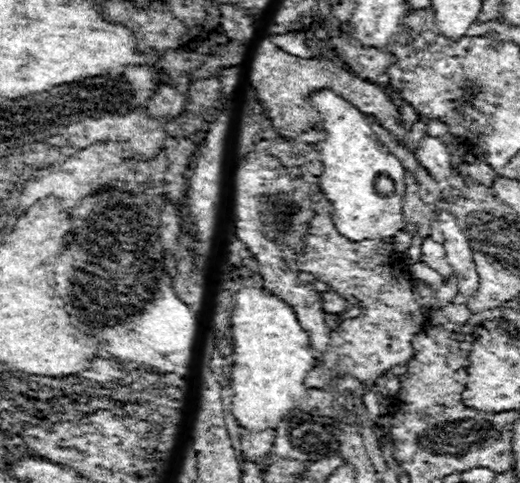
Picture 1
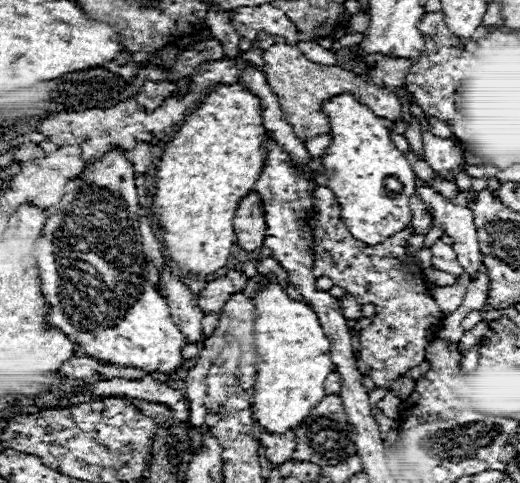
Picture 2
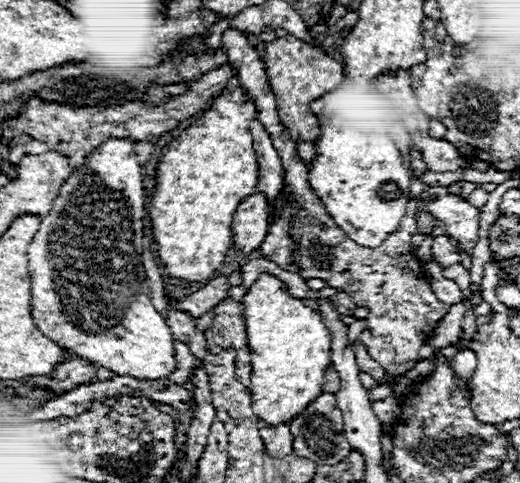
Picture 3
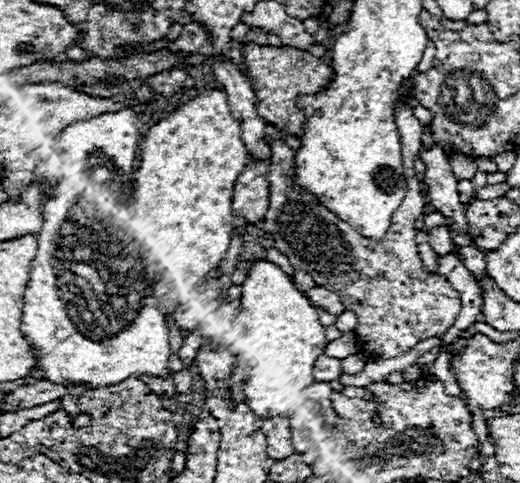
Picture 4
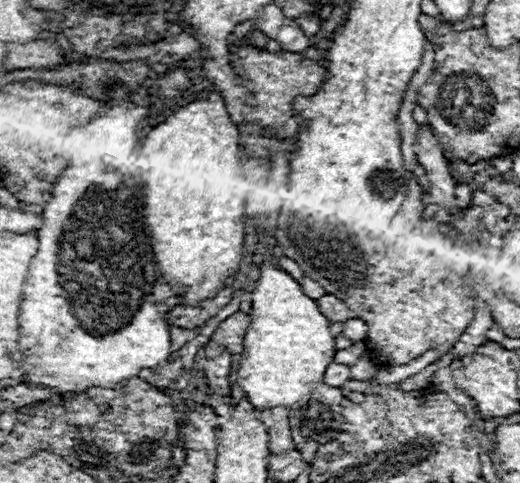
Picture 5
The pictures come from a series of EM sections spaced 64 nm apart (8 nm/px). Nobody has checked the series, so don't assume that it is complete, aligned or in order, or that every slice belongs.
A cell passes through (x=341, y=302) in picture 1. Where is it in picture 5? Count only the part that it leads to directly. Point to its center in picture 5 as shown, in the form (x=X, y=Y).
(x=335, y=311)

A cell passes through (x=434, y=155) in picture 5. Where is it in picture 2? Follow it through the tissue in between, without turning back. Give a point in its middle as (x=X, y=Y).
(x=451, y=219)

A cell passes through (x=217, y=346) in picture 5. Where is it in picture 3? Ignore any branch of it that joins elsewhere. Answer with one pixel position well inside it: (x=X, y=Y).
(x=227, y=332)

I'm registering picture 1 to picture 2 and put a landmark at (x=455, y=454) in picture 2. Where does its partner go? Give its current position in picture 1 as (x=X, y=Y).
(x=445, y=451)

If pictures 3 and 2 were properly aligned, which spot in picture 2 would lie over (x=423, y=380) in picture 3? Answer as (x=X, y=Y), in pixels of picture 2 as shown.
(x=423, y=379)

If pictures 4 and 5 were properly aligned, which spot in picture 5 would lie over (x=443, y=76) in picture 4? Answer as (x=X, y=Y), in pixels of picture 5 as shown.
(x=442, y=79)

